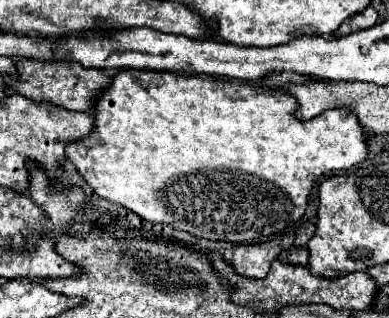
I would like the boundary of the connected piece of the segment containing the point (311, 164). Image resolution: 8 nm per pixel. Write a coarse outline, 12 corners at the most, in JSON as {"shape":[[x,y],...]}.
{"shape":[[120,70],[66,146],[92,190],[270,242],[366,158],[350,110]]}

